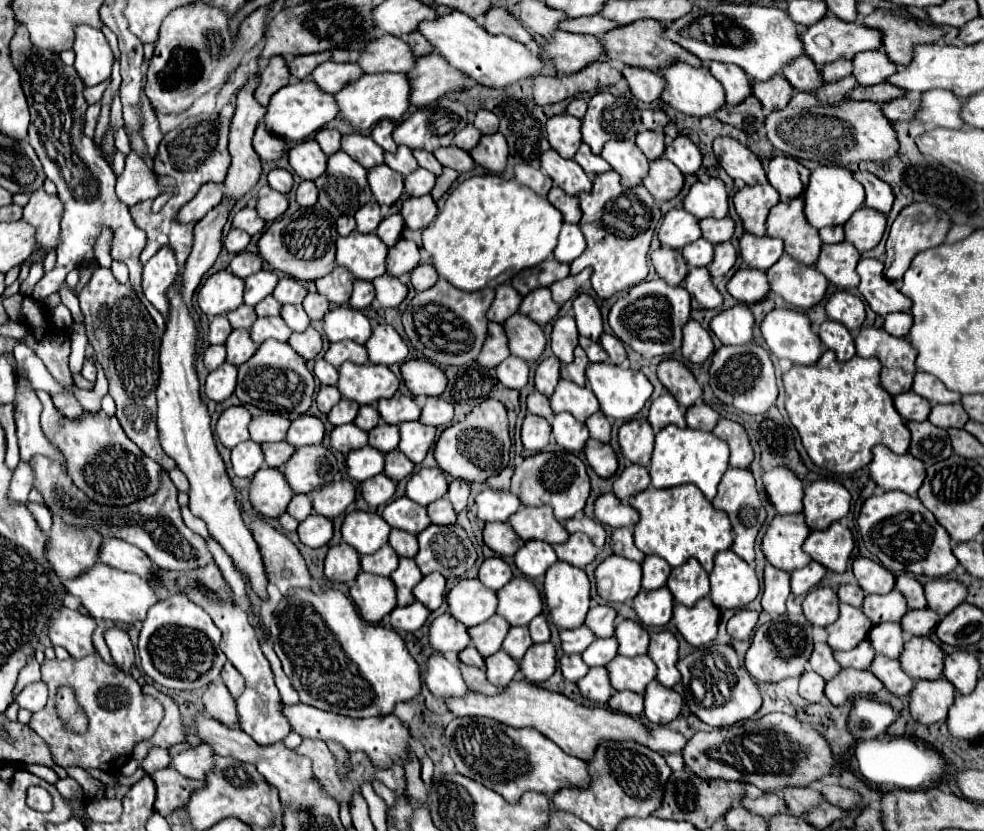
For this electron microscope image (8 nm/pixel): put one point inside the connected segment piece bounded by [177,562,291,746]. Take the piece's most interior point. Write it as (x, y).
(259, 707)

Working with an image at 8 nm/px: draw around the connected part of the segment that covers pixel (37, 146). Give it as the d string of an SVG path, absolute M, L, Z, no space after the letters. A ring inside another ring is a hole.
M17 24L15 34L9 42L11 60L21 76L23 92L29 102L31 110L31 126L29 126L29 144L33 146L35 154L39 156L47 178L51 178L57 186L57 194L65 204L65 214L61 220L61 246L57 248L57 264L55 270L47 272L39 284L35 286L35 298L45 300L49 294L57 292L63 284L65 276L83 262L93 262L95 240L99 238L103 228L113 232L111 240L111 258L123 262L129 268L129 282L141 302L147 306L153 320L163 318L153 304L145 298L141 290L141 250L145 248L147 236L141 228L135 226L131 220L129 208L117 198L115 194L115 174L111 166L103 160L99 150L95 148L93 140L83 134L85 110L87 102L83 98L85 84L77 74L67 74L65 64L59 60L57 54L49 50L35 50L29 42L29 32L25 26Z

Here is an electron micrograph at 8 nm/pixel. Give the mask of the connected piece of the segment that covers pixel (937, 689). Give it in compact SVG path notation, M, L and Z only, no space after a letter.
M939 678L939 680L933 680L933 682L929 682L929 680L917 680L915 688L909 694L911 716L917 722L921 722L921 724L941 722L941 720L947 718L947 710L953 704L953 698L955 698L955 690L953 690L953 684L947 678Z

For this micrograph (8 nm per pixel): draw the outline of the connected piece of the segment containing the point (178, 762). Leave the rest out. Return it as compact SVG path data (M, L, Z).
M199 744L195 748L189 748L181 754L177 754L171 760L171 768L175 768L179 774L193 778L193 780L205 780L209 770L213 770L213 748L207 744Z

